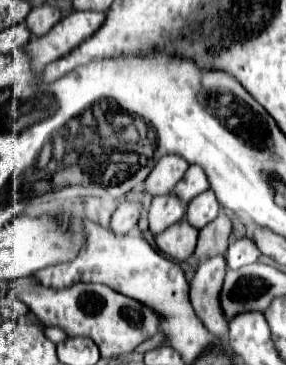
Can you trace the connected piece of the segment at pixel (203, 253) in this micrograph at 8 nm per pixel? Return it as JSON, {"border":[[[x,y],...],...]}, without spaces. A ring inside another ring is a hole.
{"border":[[[219,213],[215,221],[211,221],[199,231],[199,241],[195,249],[197,259],[209,259],[215,255],[223,255],[229,245],[229,235],[231,235],[231,221],[225,213]]]}

